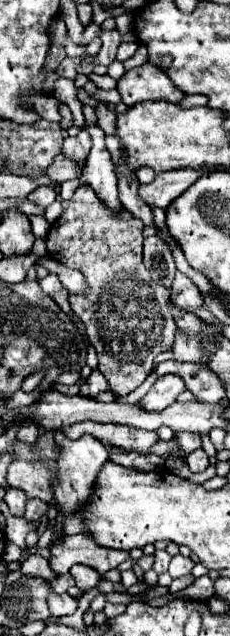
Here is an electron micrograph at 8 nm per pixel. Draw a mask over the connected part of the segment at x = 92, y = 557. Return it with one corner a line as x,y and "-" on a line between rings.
83,533
65,535
61,541
51,543
49,551
51,551
49,567
55,573
67,573
73,565
81,563
93,567
103,575
129,559
127,551
113,551
107,547
99,547
91,537

